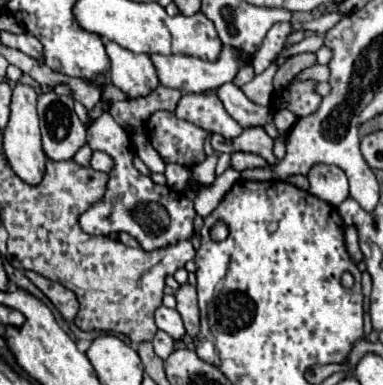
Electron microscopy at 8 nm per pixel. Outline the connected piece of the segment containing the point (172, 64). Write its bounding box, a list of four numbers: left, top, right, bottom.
[150,46,250,94]

